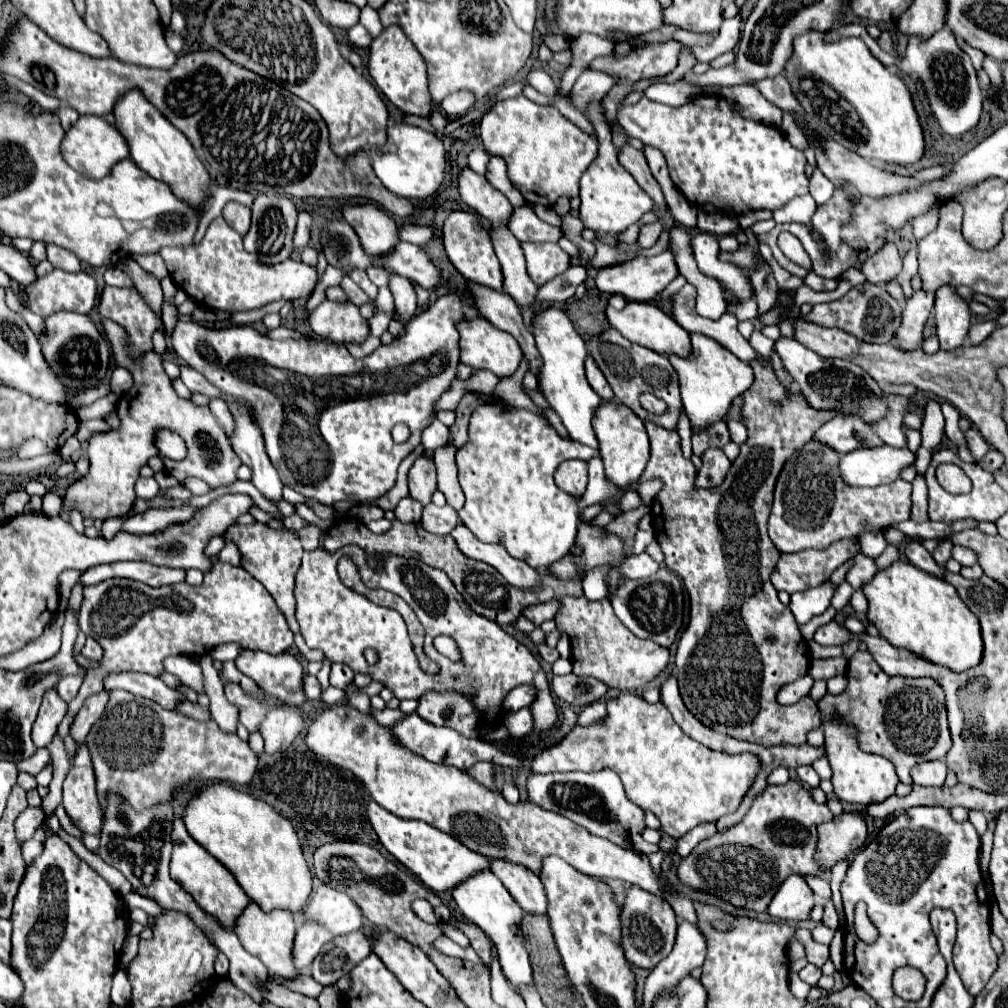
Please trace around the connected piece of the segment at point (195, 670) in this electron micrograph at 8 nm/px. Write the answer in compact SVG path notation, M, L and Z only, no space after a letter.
M169 656L163 660L163 666L167 672L175 674L181 680L181 684L191 686L195 692L203 692L203 674L197 662L191 662L183 656Z

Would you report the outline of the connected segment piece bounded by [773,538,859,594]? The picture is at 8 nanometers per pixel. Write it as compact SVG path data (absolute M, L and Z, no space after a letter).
M839 540L835 544L831 544L825 550L805 550L805 552L797 552L793 556L785 556L781 554L775 570L773 570L773 586L777 588L777 592L787 592L787 594L795 594L795 592L803 592L815 586L821 586L829 580L829 576L833 574L833 570L837 570L839 566L843 566L849 558L853 558L853 554L859 550L859 542L857 540Z

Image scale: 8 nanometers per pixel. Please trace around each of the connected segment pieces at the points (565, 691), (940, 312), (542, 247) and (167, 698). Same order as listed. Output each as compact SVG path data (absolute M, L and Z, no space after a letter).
M573 672L567 676L555 676L551 680L551 688L561 700L579 708L601 700L609 692L609 686L601 680L589 676L575 676Z
M945 284L935 292L935 322L937 338L943 350L963 346L971 324L971 312L969 302L961 298L951 284Z
M523 242L521 244L525 258L527 258L527 272L537 286L553 280L557 274L567 270L569 254L559 248L559 244L535 244Z
M133 670L107 674L103 678L103 688L107 692L121 688L121 690L127 690L135 696L149 698L149 700L153 700L153 702L161 704L163 708L169 708L169 710L173 710L175 704L179 700L183 700L183 696L177 690L165 686L159 678L149 676L149 674L141 674L141 672L133 672Z

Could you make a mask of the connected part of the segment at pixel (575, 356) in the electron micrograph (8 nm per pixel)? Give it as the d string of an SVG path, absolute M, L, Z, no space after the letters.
M547 306L547 310L537 312L537 316L533 318L531 332L535 336L535 344L543 362L537 374L543 396L547 398L551 408L557 412L557 416L569 430L571 440L597 448L599 442L593 432L591 418L593 418L593 408L599 406L601 398L593 392L593 388L589 388L589 382L585 380L585 368L583 368L583 362L587 356L585 340L577 334L569 314L555 306Z

